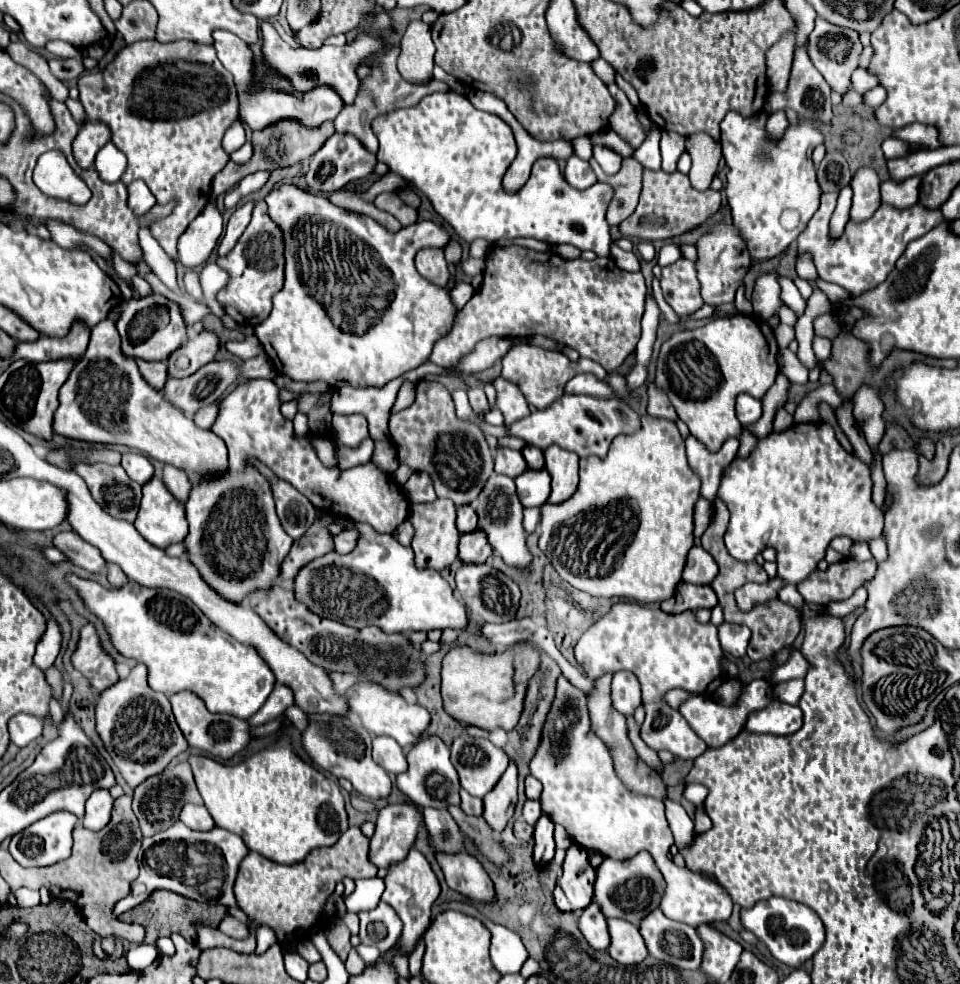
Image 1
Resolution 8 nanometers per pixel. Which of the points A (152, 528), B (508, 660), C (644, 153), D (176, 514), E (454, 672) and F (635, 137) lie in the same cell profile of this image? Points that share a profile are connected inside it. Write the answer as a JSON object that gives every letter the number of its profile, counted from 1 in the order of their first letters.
{"A":1,"B":2,"C":3,"D":1,"E":2,"F":4}

